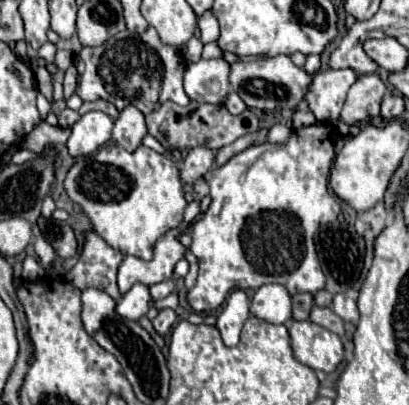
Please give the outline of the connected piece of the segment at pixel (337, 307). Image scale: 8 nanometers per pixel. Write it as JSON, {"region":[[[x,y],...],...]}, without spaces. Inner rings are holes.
{"region":[[[335,294],[331,308],[345,322],[351,322],[351,324],[359,322],[359,310],[357,310],[357,304],[353,298],[347,298],[345,294]]]}

